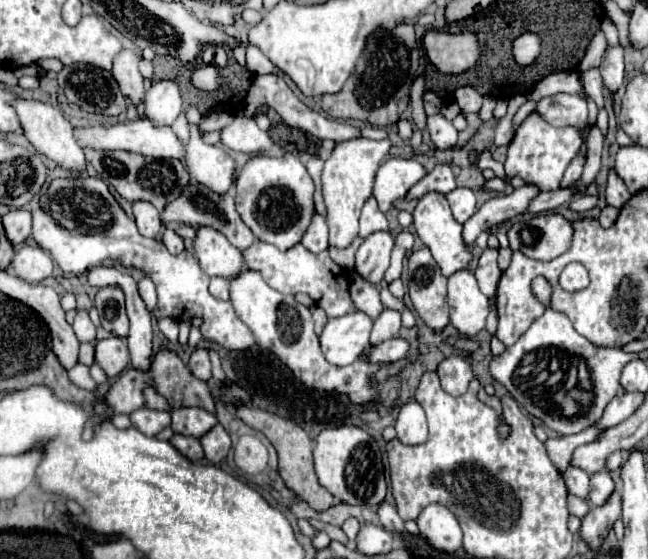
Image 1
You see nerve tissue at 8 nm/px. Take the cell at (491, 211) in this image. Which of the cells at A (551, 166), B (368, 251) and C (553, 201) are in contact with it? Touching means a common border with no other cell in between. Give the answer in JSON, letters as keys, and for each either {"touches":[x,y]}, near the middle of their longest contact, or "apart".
{"A":{"touches":[535,184]},"B":"apart","C":{"touches":[531,201]}}

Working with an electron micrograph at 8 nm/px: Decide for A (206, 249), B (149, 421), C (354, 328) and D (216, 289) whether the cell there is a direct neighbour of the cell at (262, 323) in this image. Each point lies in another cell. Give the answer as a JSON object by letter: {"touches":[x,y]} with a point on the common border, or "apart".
{"A":{"touches":[236,274]},"B":"apart","C":{"touches":[329,361]},"D":{"touches":[229,290]}}

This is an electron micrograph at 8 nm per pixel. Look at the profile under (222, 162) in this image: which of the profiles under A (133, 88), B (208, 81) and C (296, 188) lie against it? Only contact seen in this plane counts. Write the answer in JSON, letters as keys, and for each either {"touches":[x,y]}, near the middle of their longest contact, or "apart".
{"A":"apart","B":"apart","C":{"touches":[234,177]}}

